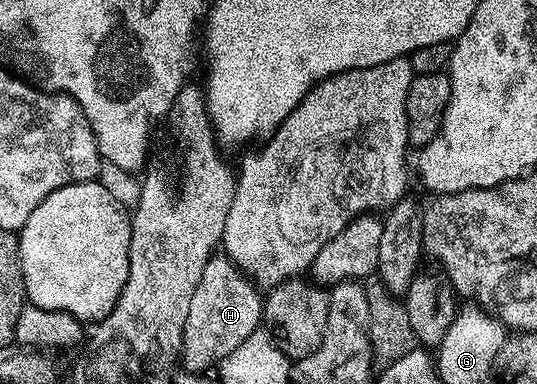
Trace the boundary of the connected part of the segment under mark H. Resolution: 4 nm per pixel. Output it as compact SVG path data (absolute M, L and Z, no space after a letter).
M216 254L205 265L197 289L193 289L193 301L189 301L189 317L185 317L183 330L184 350L190 351L197 339L199 362L212 363L212 365L222 363L225 357L229 357L229 353L233 353L233 349L237 349L237 345L241 345L241 341L245 341L245 337L249 337L249 333L260 330L263 323L263 300L264 296L251 276L245 274L226 254Z

